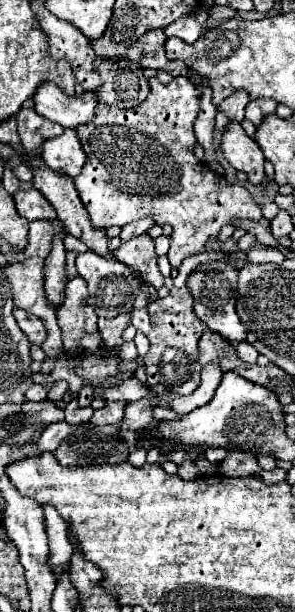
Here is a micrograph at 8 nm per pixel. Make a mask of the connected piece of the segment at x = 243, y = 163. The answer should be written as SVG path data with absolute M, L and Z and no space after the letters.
M233 121L227 127L227 131L223 133L221 149L227 157L227 161L231 163L231 167L247 173L247 181L251 185L263 183L263 179L265 179L265 171L263 171L265 157L263 157L259 145L251 137L247 137L247 133L243 131L243 127L239 123Z

